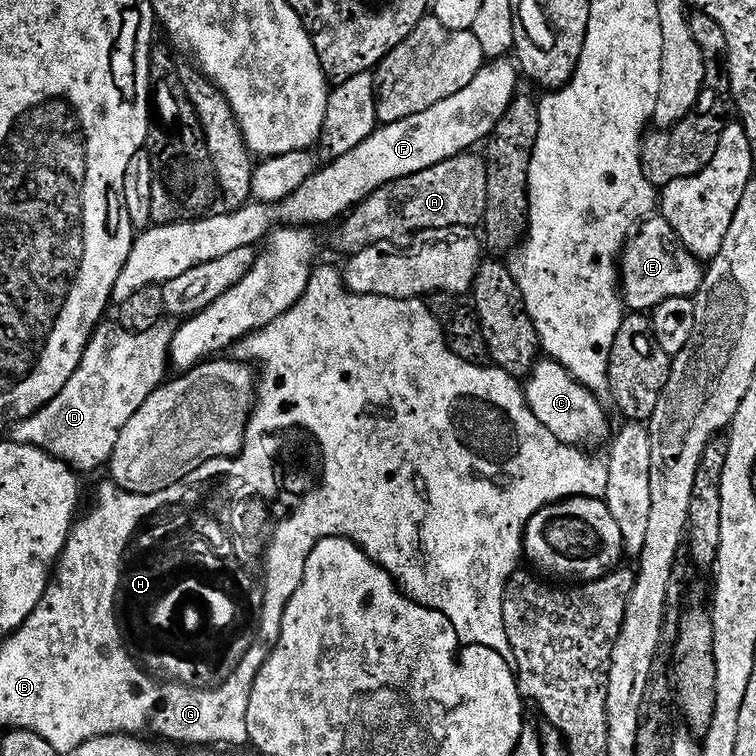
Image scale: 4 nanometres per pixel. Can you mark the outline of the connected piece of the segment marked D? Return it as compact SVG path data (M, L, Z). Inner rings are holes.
M161 322L145 332L126 332L115 330L111 332L105 326L97 327L88 341L88 349L84 352L78 370L62 386L62 390L44 408L37 410L33 416L24 420L17 420L10 428L10 440L13 444L29 444L48 452L58 460L81 473L92 472L109 463L112 450L118 442L118 434L124 428L126 411L135 409L161 384L165 383L164 371L170 368L170 353L172 350L173 325Z

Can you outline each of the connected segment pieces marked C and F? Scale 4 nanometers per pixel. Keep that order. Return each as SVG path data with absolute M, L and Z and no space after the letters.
M537 359L522 387L534 418L538 418L538 422L542 422L562 444L584 446L582 444L600 440L607 434L608 416L600 405L603 403L591 390L580 385L557 360Z
M496 58L485 63L474 82L466 86L466 90L458 90L458 94L450 94L450 98L438 102L438 106L430 106L430 110L422 110L422 114L410 114L410 118L402 118L402 122L380 124L376 131L370 134L370 138L366 138L366 142L350 150L350 154L335 157L325 168L324 165L317 167L313 175L306 178L297 188L277 199L277 204L249 202L242 208L221 211L221 216L208 214L203 218L182 220L178 224L158 224L143 229L132 241L130 258L126 258L122 274L118 274L111 303L118 306L126 302L126 298L130 298L130 294L135 294L139 288L151 284L161 286L170 282L170 278L185 274L186 270L194 270L194 266L202 266L202 262L214 262L214 258L226 258L226 254L234 254L234 250L259 245L277 226L317 226L316 224L326 224L330 220L337 221L382 186L413 176L422 170L430 170L430 166L438 166L450 158L475 149L475 144L483 145L506 114L510 102L516 97L516 76L518 77L518 68L511 59Z

